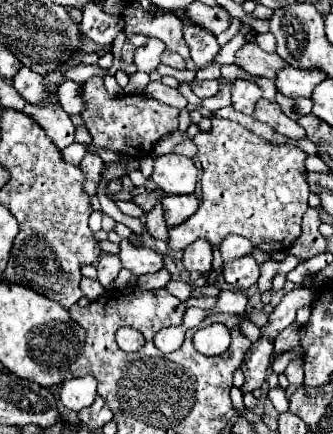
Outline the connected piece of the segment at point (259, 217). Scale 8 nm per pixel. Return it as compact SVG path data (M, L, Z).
M212 119L210 131L200 131L192 139L198 147L198 159L202 163L202 201L200 209L188 217L182 225L170 229L168 245L170 249L184 249L194 239L208 239L212 247L218 247L228 235L246 237L256 249L272 255L278 251L288 251L290 245L302 233L302 217L308 209L308 185L306 185L306 153L292 143L272 143L256 133L244 129L236 121Z

